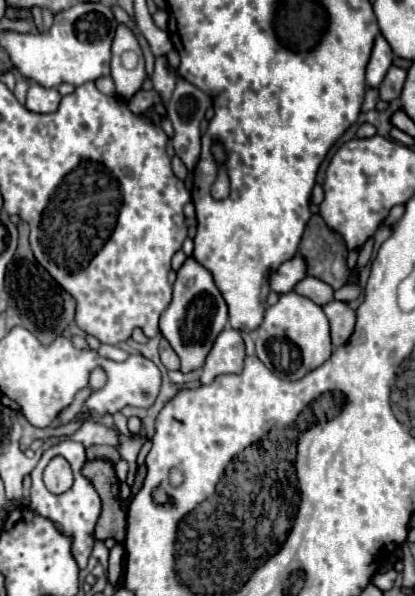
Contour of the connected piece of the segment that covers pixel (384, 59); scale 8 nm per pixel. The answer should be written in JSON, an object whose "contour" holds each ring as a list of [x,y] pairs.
{"contour":[[[378,34],[374,48],[372,48],[368,68],[366,68],[366,84],[370,88],[376,88],[384,80],[388,68],[392,66],[392,58],[394,58],[394,52],[392,52],[390,44],[386,42],[386,38],[382,34]]]}

